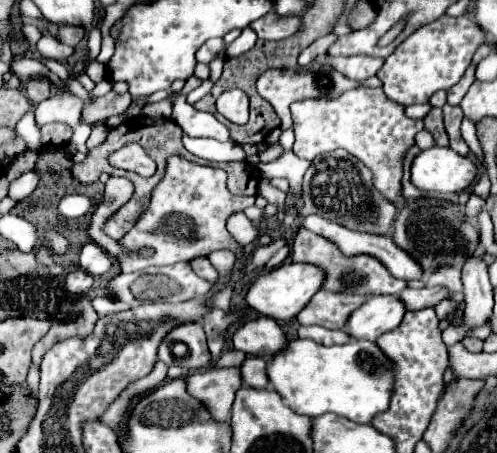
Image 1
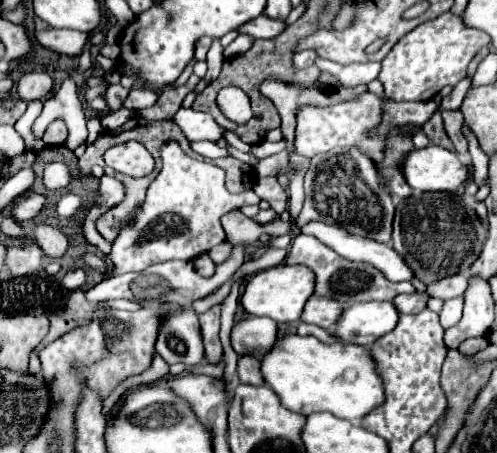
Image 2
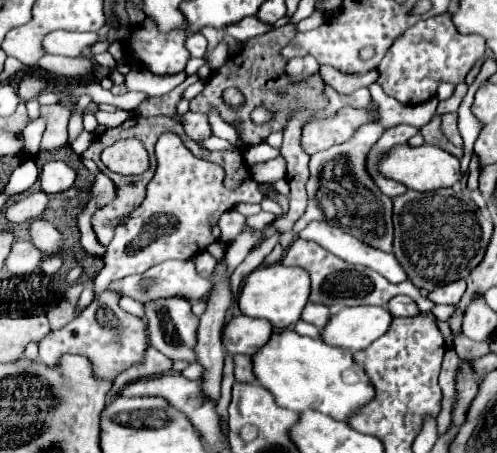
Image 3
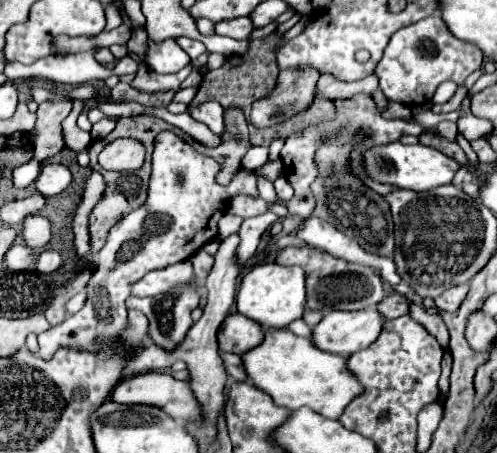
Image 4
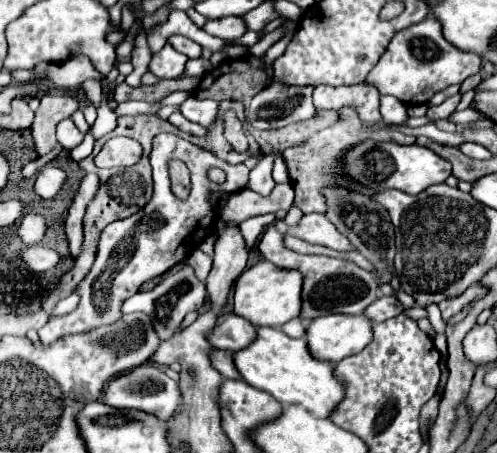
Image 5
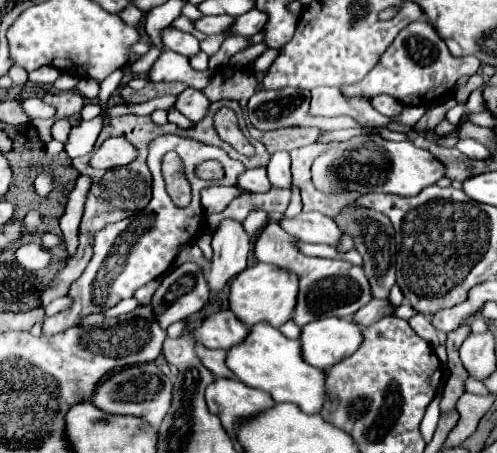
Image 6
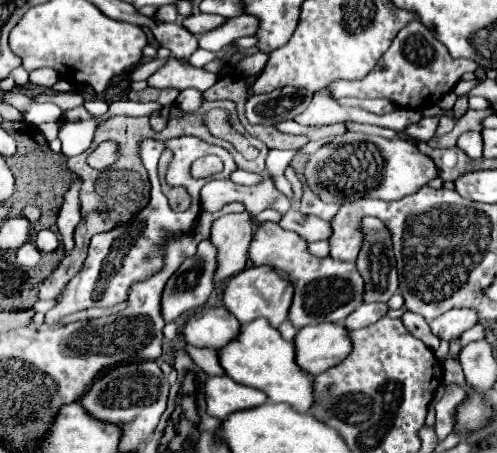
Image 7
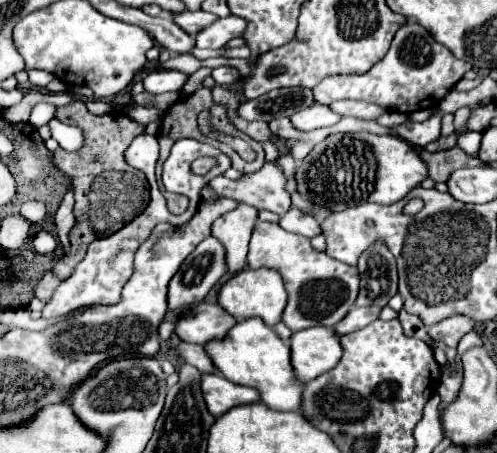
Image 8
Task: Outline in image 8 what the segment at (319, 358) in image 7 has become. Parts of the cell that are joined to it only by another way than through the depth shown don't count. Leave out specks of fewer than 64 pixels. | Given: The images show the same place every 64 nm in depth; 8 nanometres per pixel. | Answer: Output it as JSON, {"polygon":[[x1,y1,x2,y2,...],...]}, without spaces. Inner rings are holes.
{"polygon":[[316,326,306,328,290,338,292,350,292,368,300,382,308,382,328,370,332,370,342,358,340,338,332,328]]}

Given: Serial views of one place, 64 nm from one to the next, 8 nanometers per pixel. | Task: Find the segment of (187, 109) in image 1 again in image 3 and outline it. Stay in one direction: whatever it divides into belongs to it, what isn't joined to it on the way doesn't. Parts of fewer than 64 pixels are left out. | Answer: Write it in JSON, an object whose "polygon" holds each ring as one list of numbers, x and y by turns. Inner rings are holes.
{"polygon":[[186,112,182,118,184,118,184,130,186,130,186,134,188,134,192,140,200,142,202,138,210,136,210,126,208,126,208,120,206,120,204,114]]}

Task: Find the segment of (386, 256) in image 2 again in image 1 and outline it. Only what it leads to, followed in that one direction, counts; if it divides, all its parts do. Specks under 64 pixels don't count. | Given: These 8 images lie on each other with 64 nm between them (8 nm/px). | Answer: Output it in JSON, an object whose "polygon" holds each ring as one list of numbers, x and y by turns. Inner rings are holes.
{"polygon":[[308,216,308,220,302,222,304,228,308,228,310,232,318,234,318,236,326,236,326,240,332,240,332,244,336,244,340,248,340,252,344,252,344,256,358,256,358,254,366,254,366,256,376,256,376,260,380,260,380,264,388,266,388,272,392,272,394,278,400,278,400,280,420,280,422,278,422,270,420,266,404,252,400,250,392,238,388,236,376,236,376,234,362,234,362,232,354,232,354,230,348,230,336,222,330,222,330,220,324,220,320,216]]}

